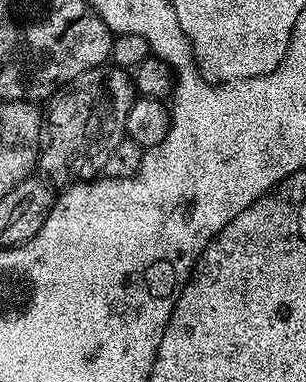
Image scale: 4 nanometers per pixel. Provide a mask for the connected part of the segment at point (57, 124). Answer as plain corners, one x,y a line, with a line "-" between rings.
113,64
90,68
90,72
82,72
82,76
57,90
47,103
46,137
40,148
39,173
59,188
93,181
103,171
110,152
126,136
126,116
133,101
134,87
129,71

